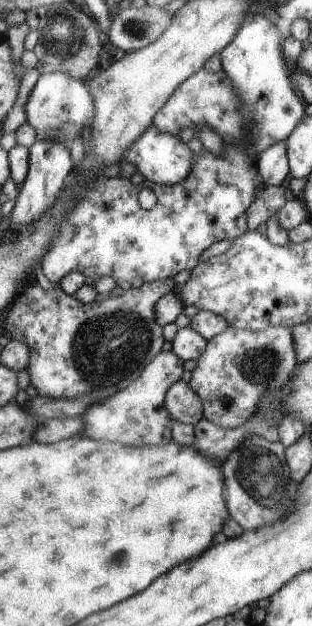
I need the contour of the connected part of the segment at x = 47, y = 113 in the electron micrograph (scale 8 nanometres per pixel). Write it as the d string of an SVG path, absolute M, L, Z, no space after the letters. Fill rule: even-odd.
M61 71L43 73L28 94L24 108L26 122L35 129L37 141L64 144L69 150L73 140L82 135L82 128L91 128L94 121L94 100L84 79L76 79Z

